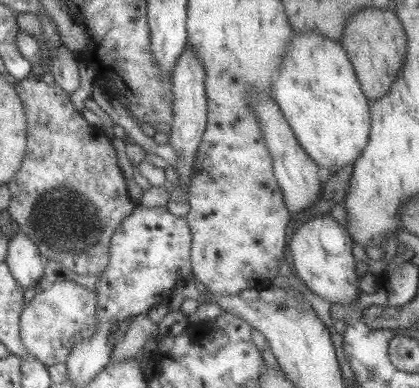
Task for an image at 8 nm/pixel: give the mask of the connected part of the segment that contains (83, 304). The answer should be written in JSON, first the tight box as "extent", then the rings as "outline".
{"extent":[19,280,97,366],"outline":[[[57,280],[50,284],[49,288],[25,301],[20,313],[19,339],[25,351],[31,357],[39,360],[43,365],[49,366],[54,363],[66,363],[69,350],[73,347],[73,334],[81,331],[84,327],[97,328],[97,289],[85,289],[79,283],[71,280]]]}

